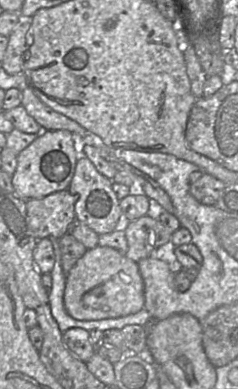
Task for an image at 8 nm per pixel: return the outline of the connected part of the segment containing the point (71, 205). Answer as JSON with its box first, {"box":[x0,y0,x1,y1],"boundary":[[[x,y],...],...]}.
{"box":[26,189,77,239],"boundary":[[[68,189],[61,190],[43,198],[26,200],[30,227],[37,239],[60,238],[68,233],[75,221],[77,198]]]}

